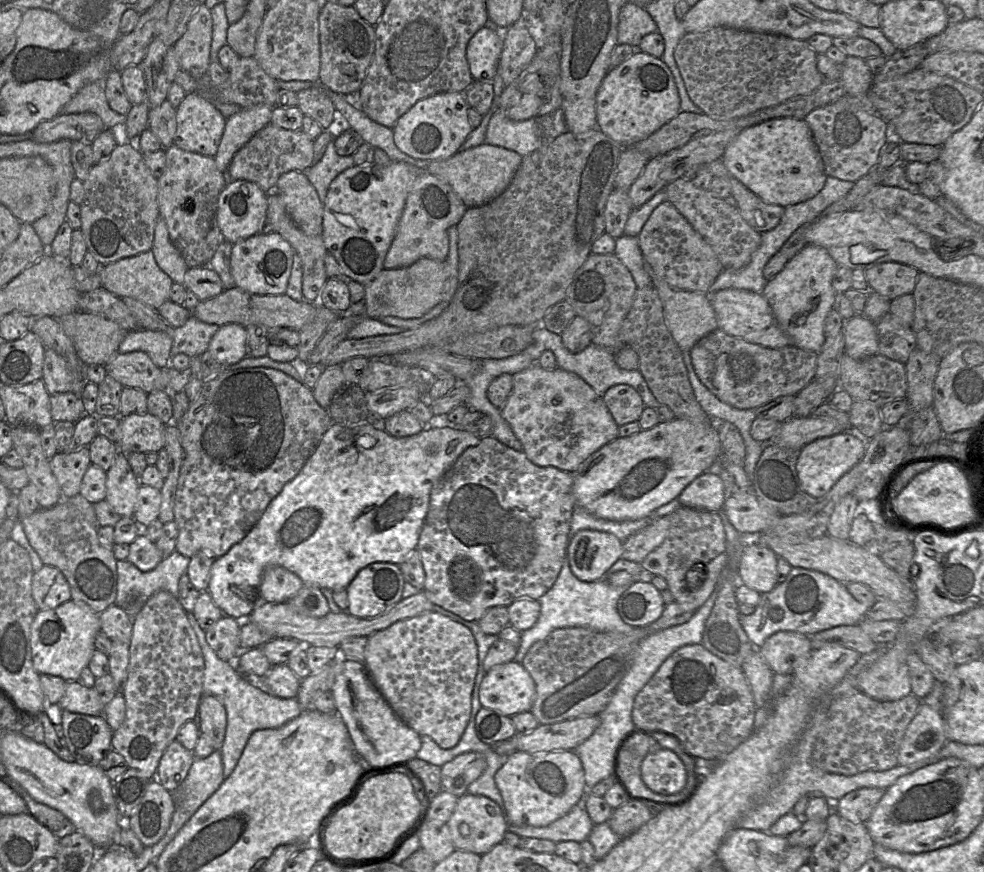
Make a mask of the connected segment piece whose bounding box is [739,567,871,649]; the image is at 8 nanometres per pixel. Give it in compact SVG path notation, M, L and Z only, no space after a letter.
M792 567L784 582L761 594L753 614L739 613L739 621L750 641L760 649L768 637L779 631L813 635L836 626L859 624L870 608L856 600L845 583L819 571Z

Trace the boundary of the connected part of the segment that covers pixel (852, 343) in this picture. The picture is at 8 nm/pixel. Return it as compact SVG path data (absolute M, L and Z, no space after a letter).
M855 315L844 320L844 351L856 360L878 354L878 335L876 325L864 315Z

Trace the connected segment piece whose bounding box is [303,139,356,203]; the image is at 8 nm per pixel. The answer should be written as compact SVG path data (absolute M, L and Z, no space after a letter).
M334 139L327 145L322 159L303 171L324 203L329 186L344 170L356 165L353 155L341 156L336 152Z

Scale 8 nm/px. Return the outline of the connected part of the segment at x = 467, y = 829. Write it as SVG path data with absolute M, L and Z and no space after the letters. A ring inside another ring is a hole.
M469 793L458 798L447 825L456 849L478 855L484 855L495 845L502 843L504 835L508 831L507 818L503 809L496 802L488 797Z

